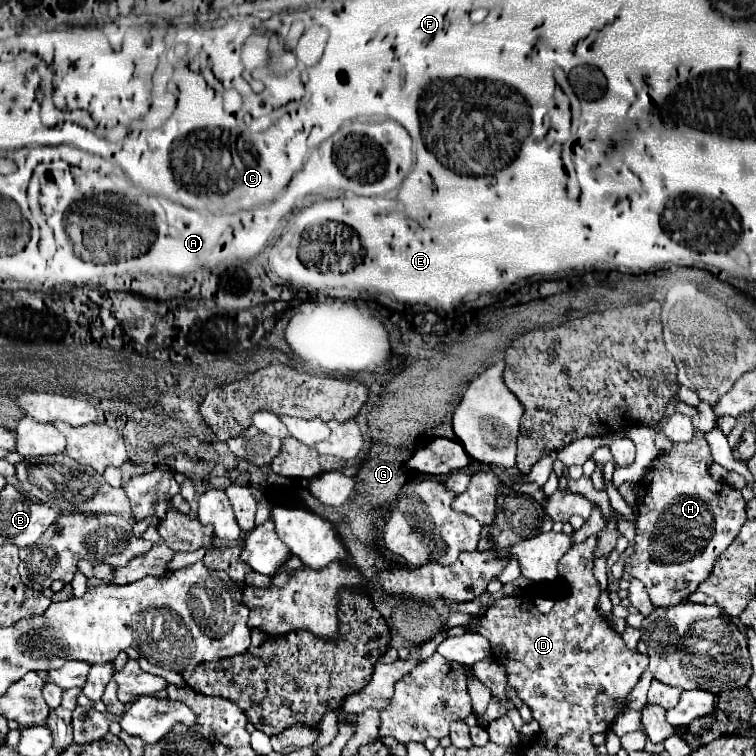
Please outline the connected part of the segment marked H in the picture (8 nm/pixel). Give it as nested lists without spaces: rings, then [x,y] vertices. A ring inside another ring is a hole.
[[[694,438],[688,444],[676,442],[670,452],[660,454],[646,476],[636,484],[636,552],[626,562],[626,572],[644,582],[654,606],[680,604],[700,582],[712,572],[714,560],[732,544],[742,524],[746,522],[746,502],[742,494],[726,482],[718,482],[710,476],[712,456],[704,438]]]

